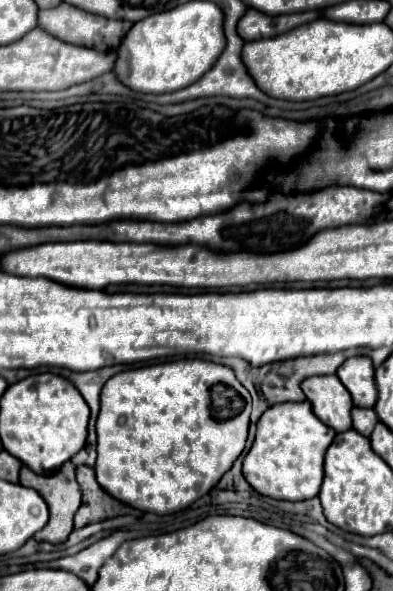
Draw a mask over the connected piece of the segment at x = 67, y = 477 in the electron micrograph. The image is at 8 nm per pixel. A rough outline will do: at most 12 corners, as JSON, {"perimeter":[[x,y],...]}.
{"perimeter":[[66,461],[54,475],[20,471],[50,509],[36,541],[64,543],[80,507],[76,467]]}

